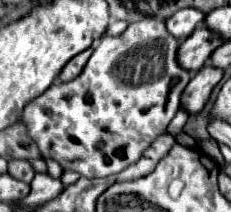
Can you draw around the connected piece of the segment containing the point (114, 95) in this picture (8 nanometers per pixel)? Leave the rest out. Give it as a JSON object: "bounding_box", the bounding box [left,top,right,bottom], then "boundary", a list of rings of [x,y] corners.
{"bounding_box":[19,19,191,179],"boundary":[[[161,19],[131,23],[125,33],[117,37],[105,35],[77,79],[53,83],[25,105],[19,121],[29,127],[29,135],[33,135],[41,151],[41,159],[53,159],[63,171],[75,171],[87,179],[109,177],[137,163],[149,143],[153,143],[159,133],[165,133],[167,123],[179,111],[179,97],[191,79],[191,73],[181,69],[175,61],[177,45],[179,41],[167,33],[165,21]]]}

